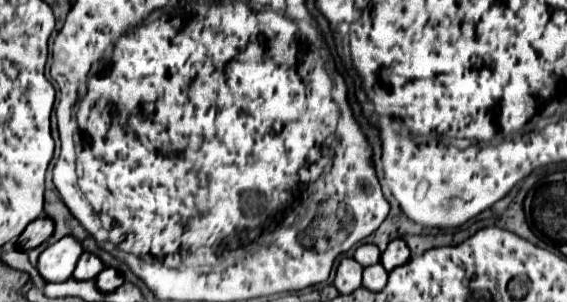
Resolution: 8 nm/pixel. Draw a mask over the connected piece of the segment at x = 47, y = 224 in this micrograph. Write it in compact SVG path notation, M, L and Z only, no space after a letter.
M39 217L35 221L31 221L31 225L25 229L25 233L19 237L19 249L31 249L41 245L43 241L47 241L51 237L51 233L55 231L55 223L49 217Z

